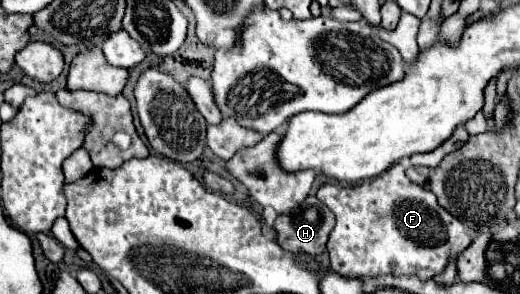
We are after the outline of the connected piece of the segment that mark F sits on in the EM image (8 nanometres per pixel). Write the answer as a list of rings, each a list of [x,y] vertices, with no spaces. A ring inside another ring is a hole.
[[[393,164],[385,174],[377,178],[343,186],[339,182],[327,182],[317,190],[317,198],[335,214],[337,224],[329,236],[327,252],[331,258],[331,270],[357,278],[357,276],[383,276],[383,274],[417,274],[419,278],[433,278],[441,274],[451,258],[457,258],[463,252],[471,238],[465,232],[465,226],[453,218],[445,208],[437,204],[437,196],[431,190],[425,190],[421,184],[415,184],[407,178],[403,164]]]

